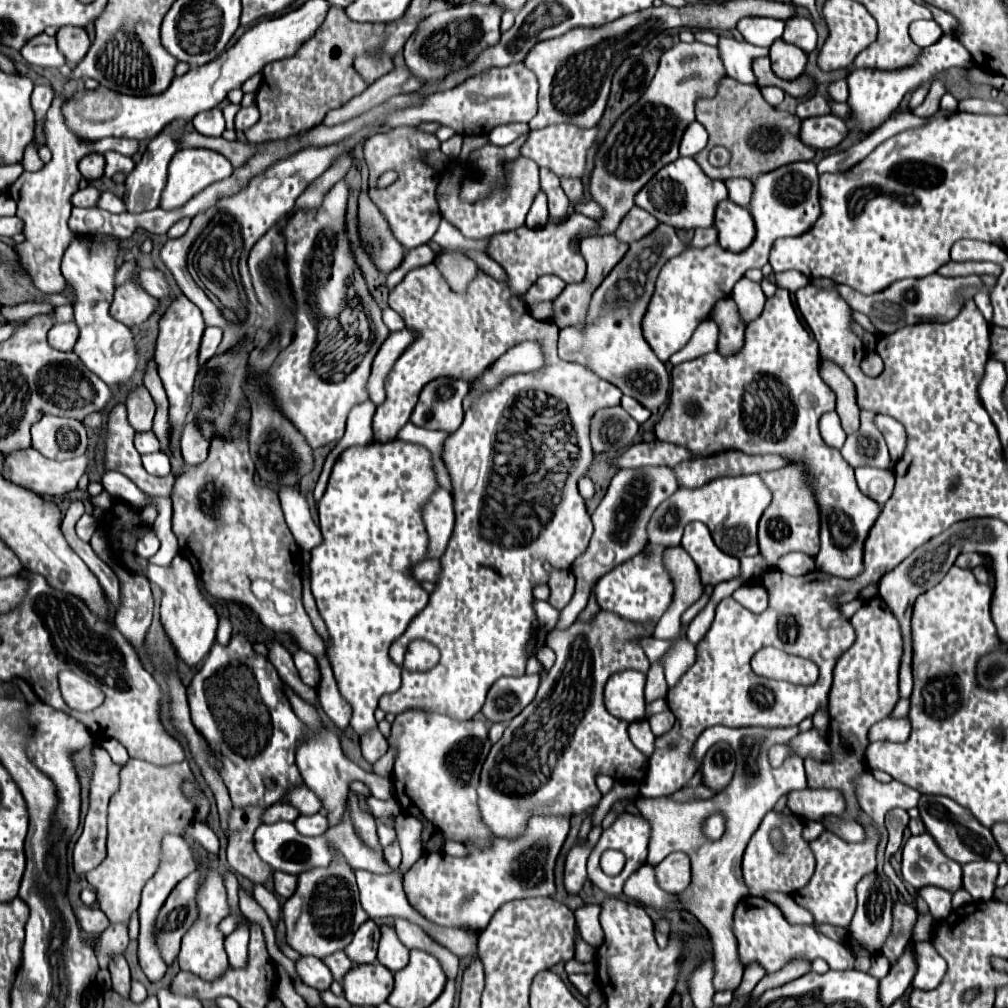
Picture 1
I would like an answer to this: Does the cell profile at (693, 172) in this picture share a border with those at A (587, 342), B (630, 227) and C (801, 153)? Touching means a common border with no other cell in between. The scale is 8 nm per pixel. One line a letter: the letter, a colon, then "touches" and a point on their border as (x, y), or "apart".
A: touches (668, 224)
B: touches (648, 212)
C: touches (705, 172)

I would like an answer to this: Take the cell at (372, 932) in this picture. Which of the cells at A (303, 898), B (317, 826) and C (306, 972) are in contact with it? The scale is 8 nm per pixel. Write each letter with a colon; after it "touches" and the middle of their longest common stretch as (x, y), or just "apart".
A: touches (354, 933)
B: apart
C: apart

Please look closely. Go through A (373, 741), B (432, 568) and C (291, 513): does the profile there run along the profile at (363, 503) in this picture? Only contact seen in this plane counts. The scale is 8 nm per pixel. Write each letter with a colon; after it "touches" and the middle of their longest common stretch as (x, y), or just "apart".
A: touches (367, 732)
B: touches (411, 573)
C: touches (320, 532)

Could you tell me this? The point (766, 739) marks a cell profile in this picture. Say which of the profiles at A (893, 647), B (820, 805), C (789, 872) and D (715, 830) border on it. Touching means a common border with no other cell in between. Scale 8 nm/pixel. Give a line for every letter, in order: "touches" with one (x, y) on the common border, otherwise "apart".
A: touches (805, 773)
B: touches (797, 789)
C: touches (744, 851)
D: touches (724, 826)

